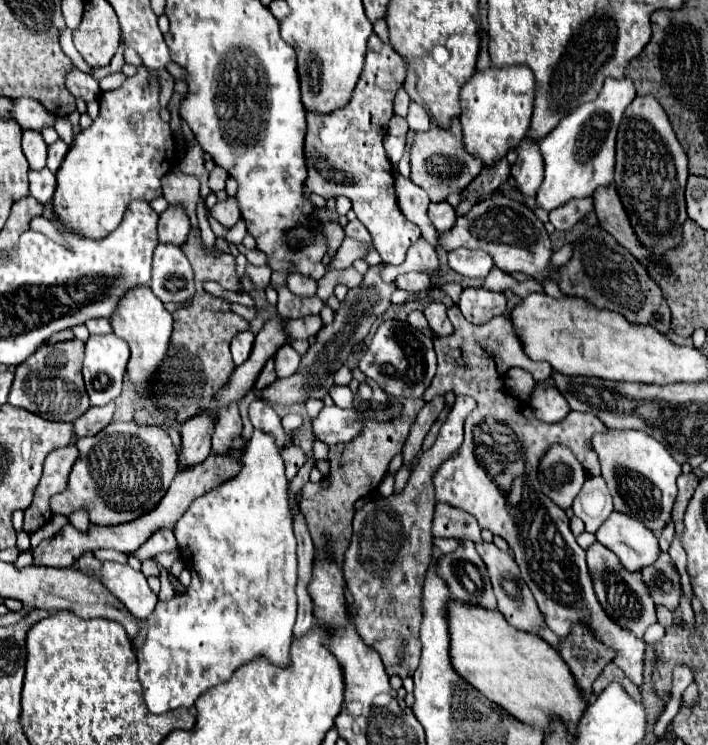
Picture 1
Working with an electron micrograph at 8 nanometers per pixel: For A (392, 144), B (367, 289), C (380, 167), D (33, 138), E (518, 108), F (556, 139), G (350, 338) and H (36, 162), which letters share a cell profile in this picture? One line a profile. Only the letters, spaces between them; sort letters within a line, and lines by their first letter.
A
B G
C
D H
E
F

